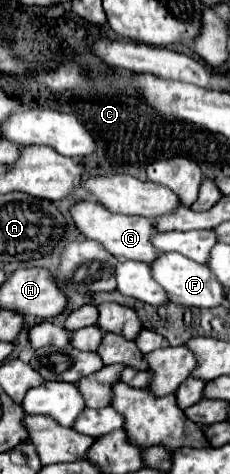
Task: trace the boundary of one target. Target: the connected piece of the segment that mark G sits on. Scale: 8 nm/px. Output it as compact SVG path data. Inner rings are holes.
M79 202L71 208L71 214L73 214L73 220L75 220L77 228L83 232L85 238L101 242L119 260L141 260L141 262L149 264L159 254L157 248L151 244L153 236L157 234L155 220L151 220L151 218L113 214L97 202Z

